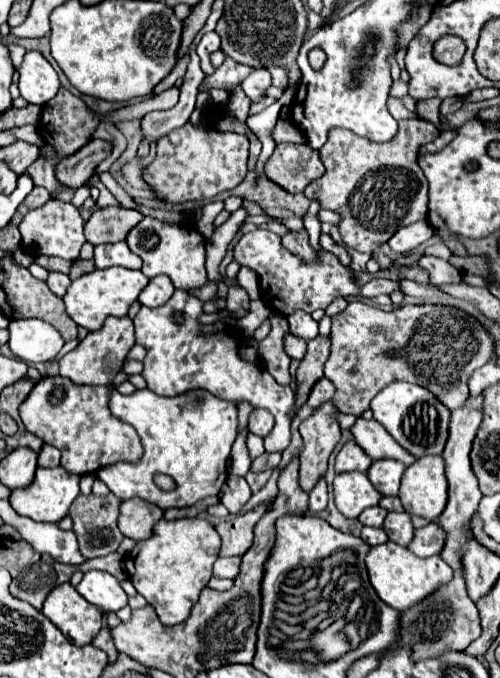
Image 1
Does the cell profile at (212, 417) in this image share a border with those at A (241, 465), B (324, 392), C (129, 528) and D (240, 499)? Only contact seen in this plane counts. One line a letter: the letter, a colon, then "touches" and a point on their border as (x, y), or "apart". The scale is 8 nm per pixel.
A: touches (230, 452)
B: apart
C: touches (145, 500)
D: touches (223, 484)

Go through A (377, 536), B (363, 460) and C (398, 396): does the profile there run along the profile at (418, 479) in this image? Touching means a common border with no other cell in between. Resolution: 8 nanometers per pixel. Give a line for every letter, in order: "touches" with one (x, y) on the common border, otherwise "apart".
A: apart
B: apart
C: touches (428, 455)

